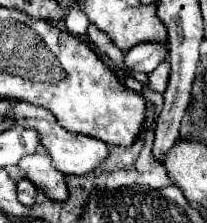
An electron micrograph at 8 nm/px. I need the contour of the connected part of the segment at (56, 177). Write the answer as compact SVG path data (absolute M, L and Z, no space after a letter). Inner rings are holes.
M41 153L25 155L19 161L19 169L23 177L33 181L33 185L37 185L37 189L43 191L49 199L55 199L55 201L67 199L65 175L51 165L49 155L41 155Z

